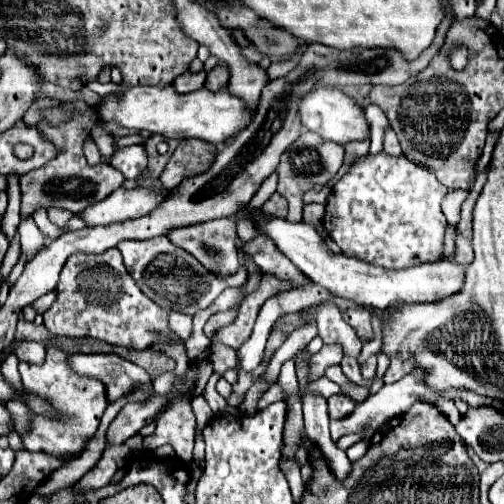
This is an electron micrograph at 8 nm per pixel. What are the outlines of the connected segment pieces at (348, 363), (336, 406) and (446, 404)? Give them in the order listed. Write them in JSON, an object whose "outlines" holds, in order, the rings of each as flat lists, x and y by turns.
{"outlines":[[[344,356,340,363,340,366,341,366,341,369,344,375,350,381,358,385,370,387,371,384,375,380,375,378,373,378,372,380,364,380,364,378,361,377,360,370,358,368,358,362,356,358]],[[336,394,336,396,332,396,328,400,330,418,346,418,346,416,350,416,352,410,354,410,354,402,350,398,346,398,346,396]],[[441,397,437,401,436,406,454,426,461,420,462,416,456,411,455,404,452,400]]]}

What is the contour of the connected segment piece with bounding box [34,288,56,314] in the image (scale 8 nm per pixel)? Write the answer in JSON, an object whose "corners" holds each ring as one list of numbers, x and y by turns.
{"corners":[[54,288,54,290,50,290,48,294,40,296,40,298,34,302,34,308,38,310,38,314,44,314,44,312,54,304,54,302,52,302,54,298,56,298,56,288]]}

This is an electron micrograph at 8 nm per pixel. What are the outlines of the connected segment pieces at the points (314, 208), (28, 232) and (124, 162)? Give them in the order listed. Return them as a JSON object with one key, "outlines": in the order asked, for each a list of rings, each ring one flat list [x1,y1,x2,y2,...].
{"outlines":[[[322,204,304,206,304,222,306,224,318,226,318,224,322,224,322,216,324,216,324,206]],[[24,218,22,224,20,224,20,228,18,228,18,232,20,232,20,246,22,253,17,264,13,267,7,278,10,287,22,274,24,266,29,260,29,255,30,258,32,258,42,246,48,242,48,238,38,230,38,226,34,224,32,218]],[[142,144,120,148,112,156,112,166,116,170,120,170,126,180,136,180,142,174,142,170,146,168,146,164,148,164,148,156,146,156,146,148]]]}

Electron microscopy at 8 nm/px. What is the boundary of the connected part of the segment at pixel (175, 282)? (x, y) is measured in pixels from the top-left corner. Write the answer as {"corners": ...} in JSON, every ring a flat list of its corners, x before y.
{"corners":[[156,236,150,240,124,240,118,244,118,250,122,252,126,270,138,284,138,288,154,300,160,308,166,310,178,310,184,314,194,316,198,310,208,308,216,296,226,288,238,288,248,280,248,268,242,268,236,274,230,274,226,278,218,278,210,270,206,270,194,256,190,256,186,250,174,246,166,236]]}

